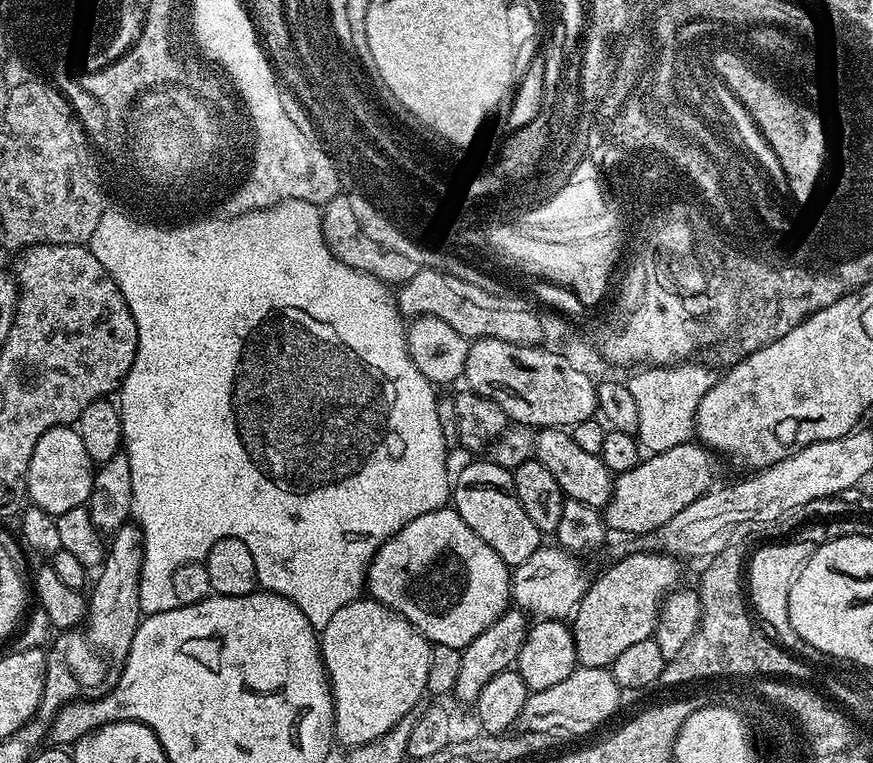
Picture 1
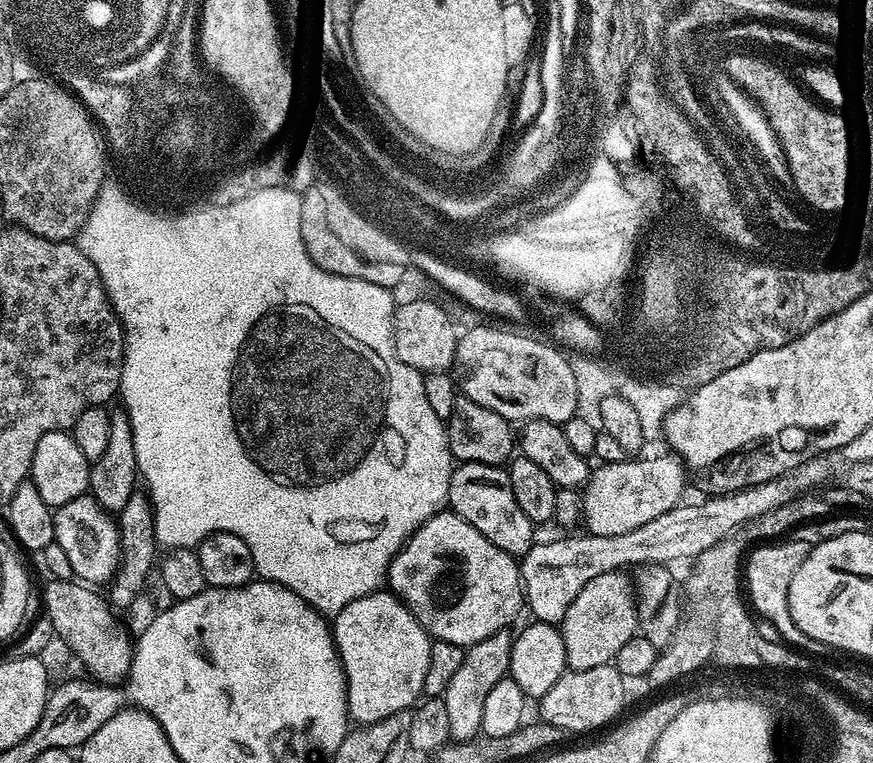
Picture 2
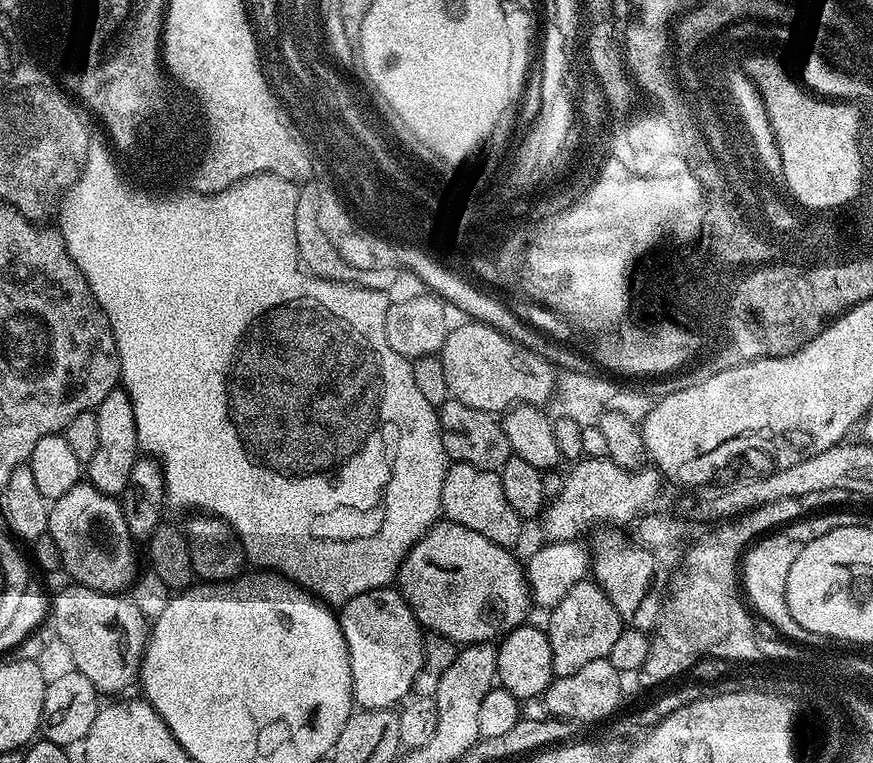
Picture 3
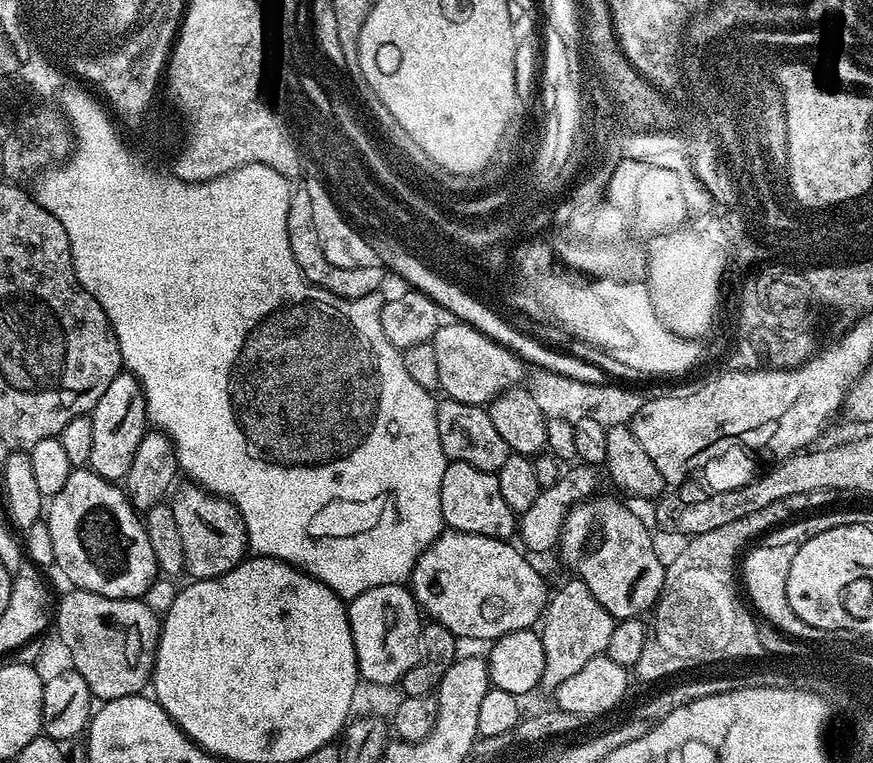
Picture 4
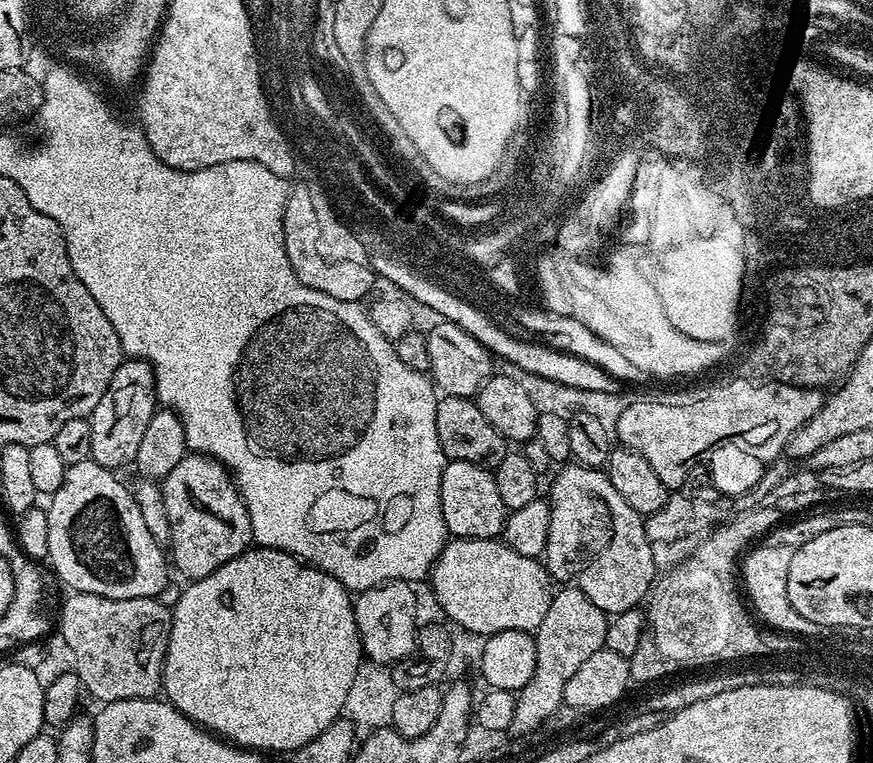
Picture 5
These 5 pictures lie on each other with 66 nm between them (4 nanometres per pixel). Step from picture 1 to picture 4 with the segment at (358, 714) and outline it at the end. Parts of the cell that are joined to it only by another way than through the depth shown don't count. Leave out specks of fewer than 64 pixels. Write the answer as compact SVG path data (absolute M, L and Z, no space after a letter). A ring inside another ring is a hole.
M400 582L386 586L374 586L353 600L347 601L348 625L356 651L356 670L359 679L365 684L380 684L387 686L399 685L400 680L414 666L420 657L420 629L422 627L422 609L412 595L411 587Z

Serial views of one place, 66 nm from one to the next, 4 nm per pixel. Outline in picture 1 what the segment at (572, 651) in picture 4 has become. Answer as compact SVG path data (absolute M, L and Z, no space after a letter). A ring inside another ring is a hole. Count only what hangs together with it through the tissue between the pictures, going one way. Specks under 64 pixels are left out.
M659 550L632 552L612 564L600 577L588 585L586 594L576 605L576 611L570 620L572 638L576 647L576 659L582 668L608 668L622 650L635 646L637 642L653 639L656 630L656 616L664 597L681 583L680 568L677 557L667 555Z

